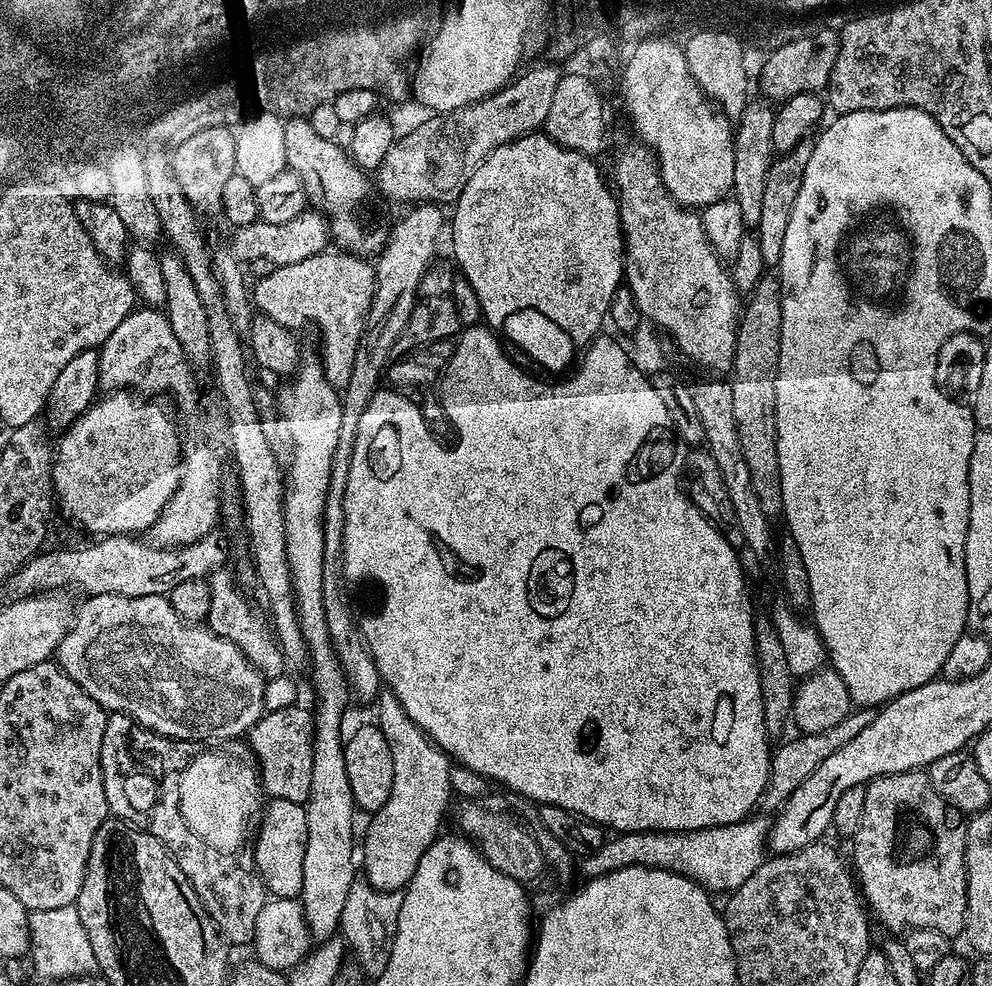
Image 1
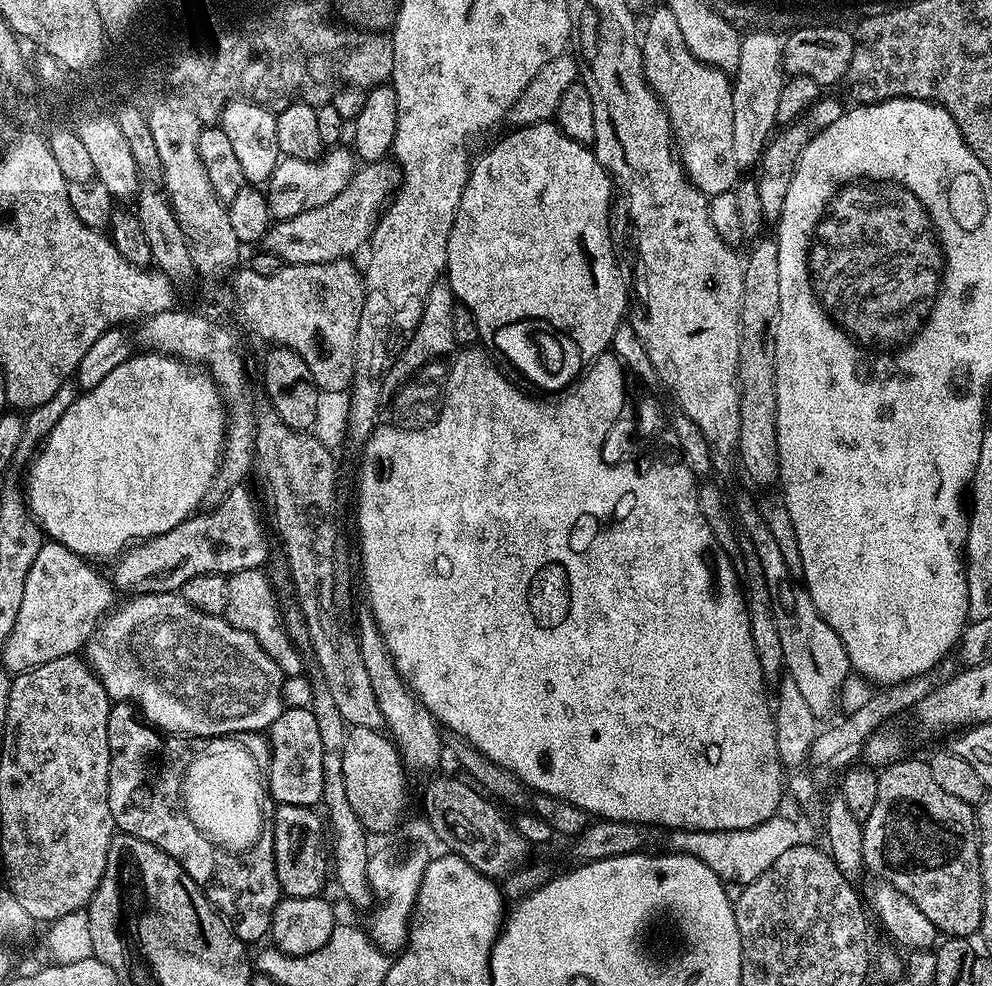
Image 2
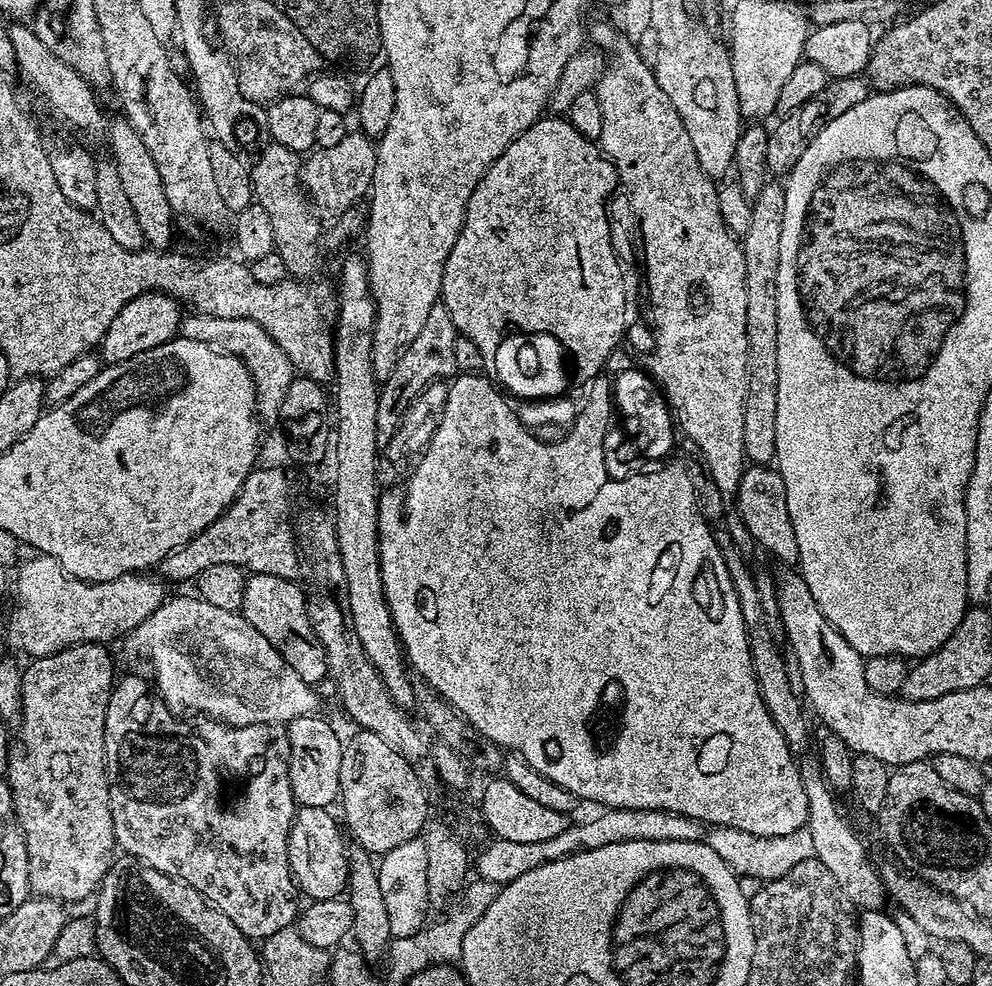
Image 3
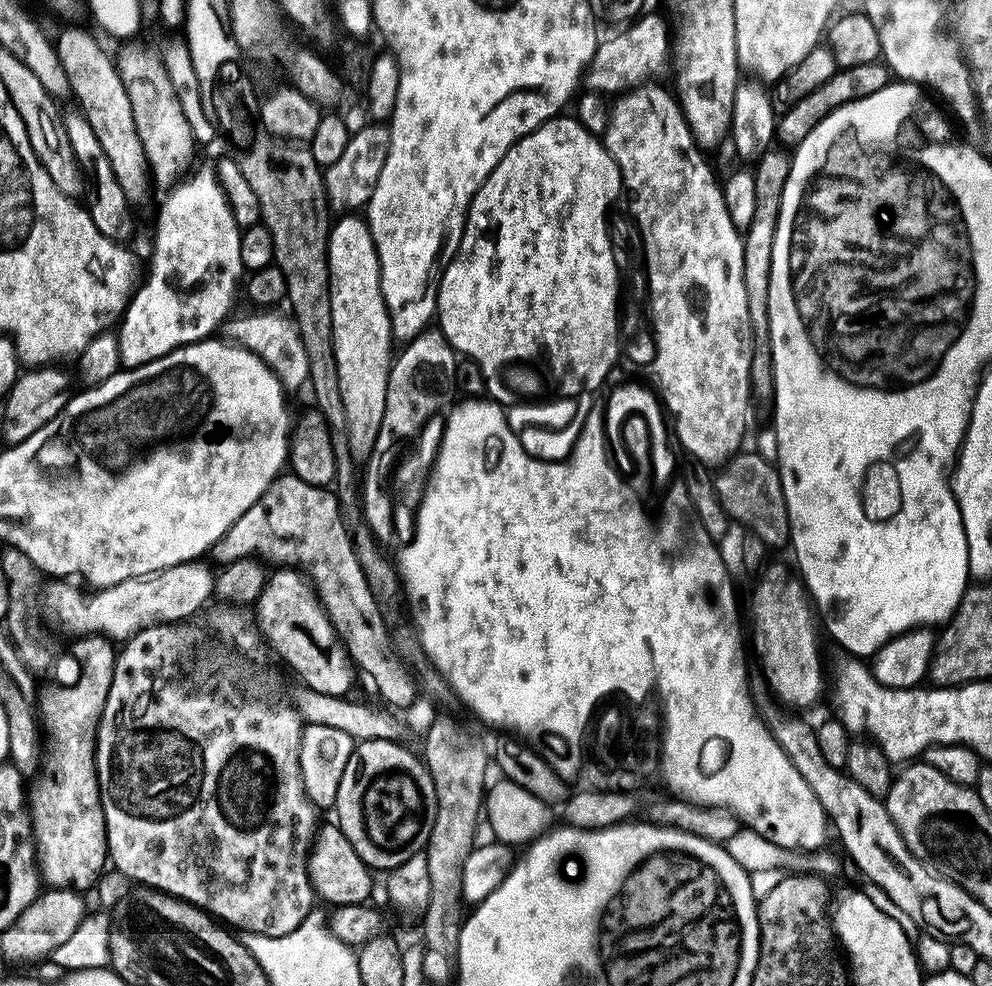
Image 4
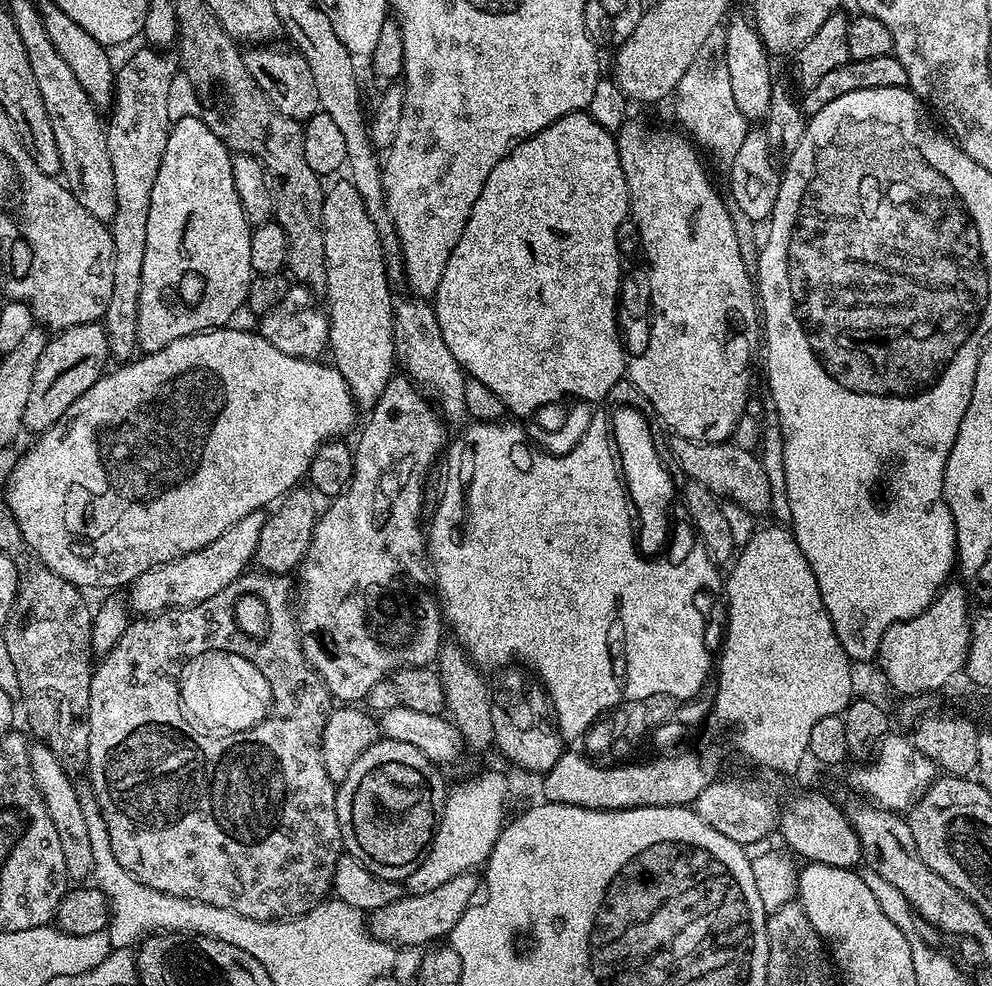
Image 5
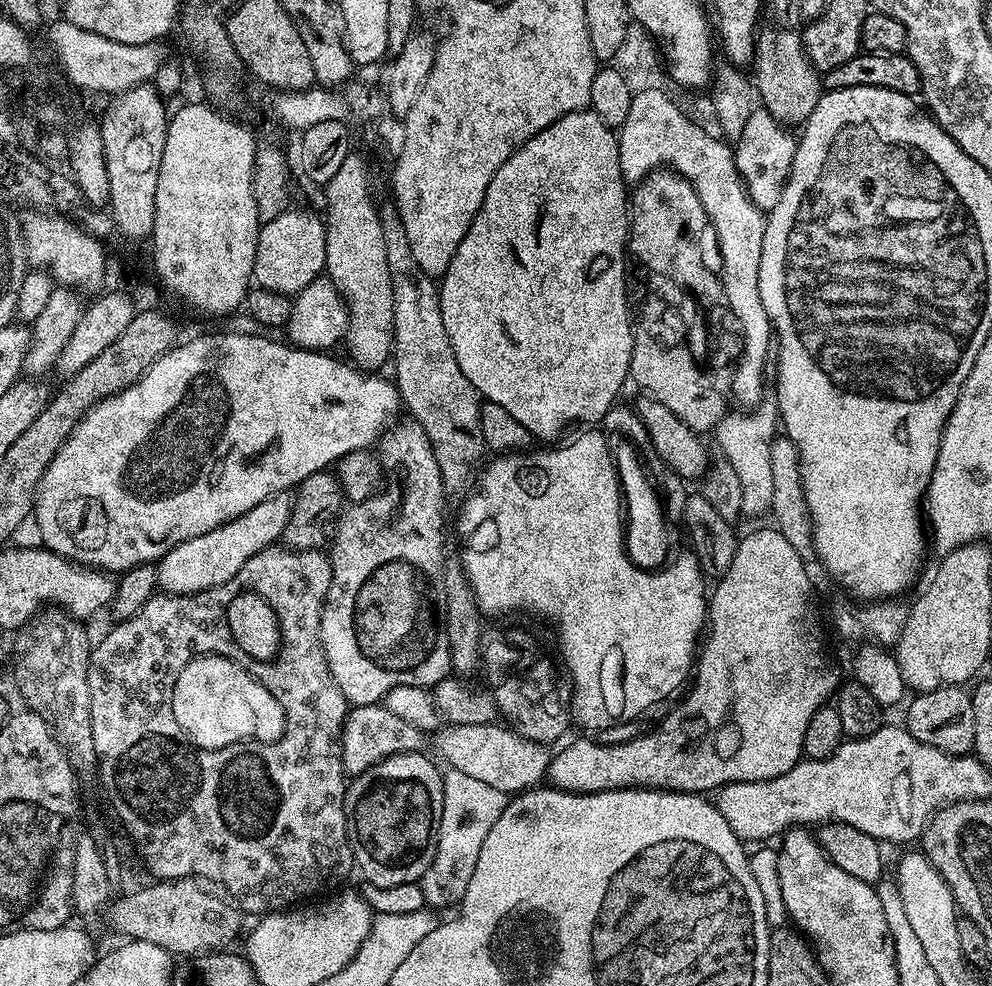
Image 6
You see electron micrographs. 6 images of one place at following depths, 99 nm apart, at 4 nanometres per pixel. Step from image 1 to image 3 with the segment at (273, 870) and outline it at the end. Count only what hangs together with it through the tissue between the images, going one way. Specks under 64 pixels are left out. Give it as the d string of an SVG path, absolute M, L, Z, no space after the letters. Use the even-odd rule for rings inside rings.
M297 807L296 817L292 819L292 829L288 835L288 865L292 871L292 879L301 893L308 895L309 901L335 900L348 887L348 848L344 844L345 833L341 825L331 816L328 808Z

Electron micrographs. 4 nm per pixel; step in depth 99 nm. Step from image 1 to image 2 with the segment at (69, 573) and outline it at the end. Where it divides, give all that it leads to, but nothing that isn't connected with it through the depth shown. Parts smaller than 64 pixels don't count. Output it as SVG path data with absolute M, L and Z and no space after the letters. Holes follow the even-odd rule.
M232 486L227 489L224 501L213 512L205 511L197 514L192 519L180 524L174 530L166 534L154 537L153 540L145 540L125 551L111 565L110 579L113 589L124 594L145 596L155 592L179 593L180 587L190 578L198 578L198 574L231 574L238 570L250 570L251 568L263 569L268 560L268 532L264 529L264 520L260 517L260 508L252 497L248 486Z

